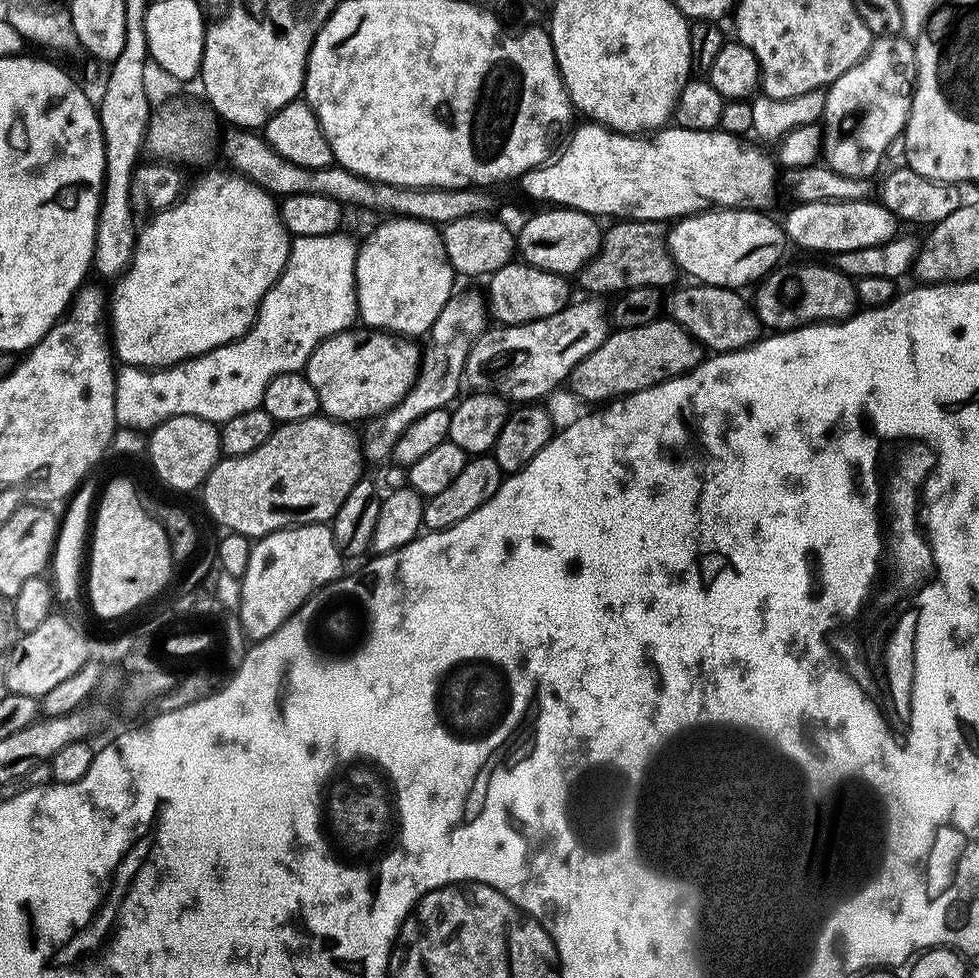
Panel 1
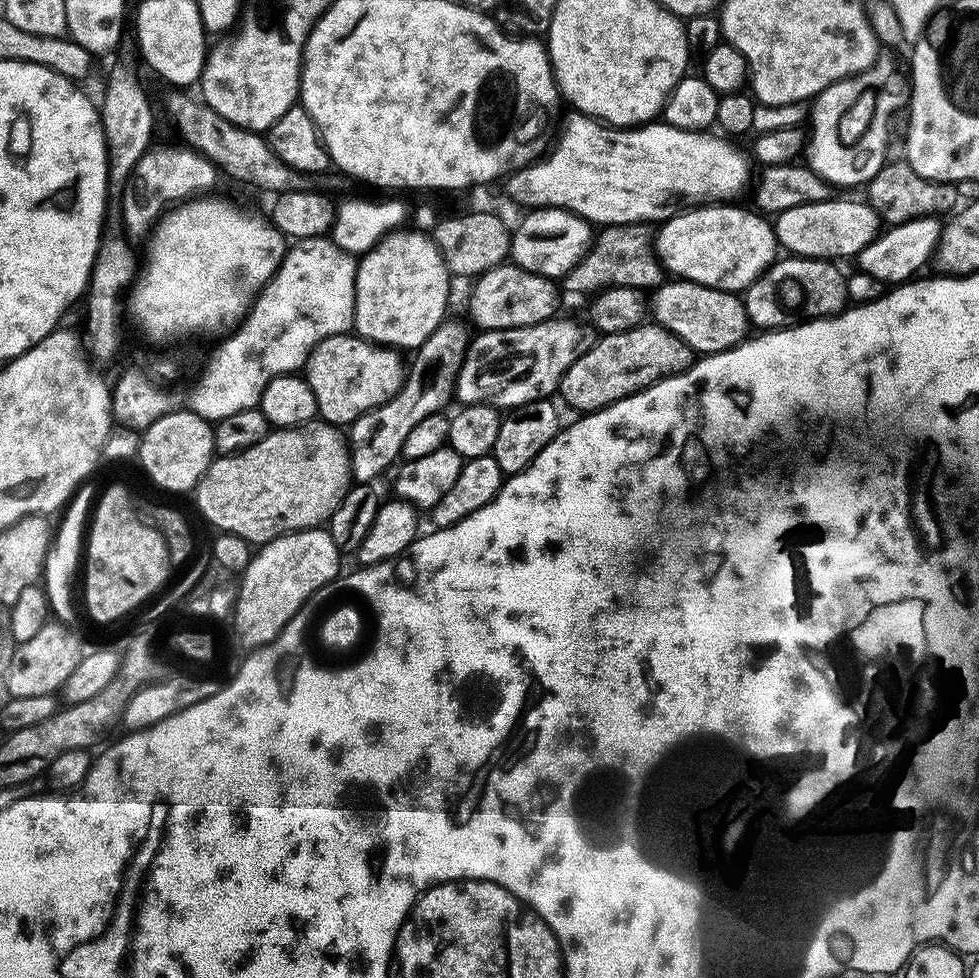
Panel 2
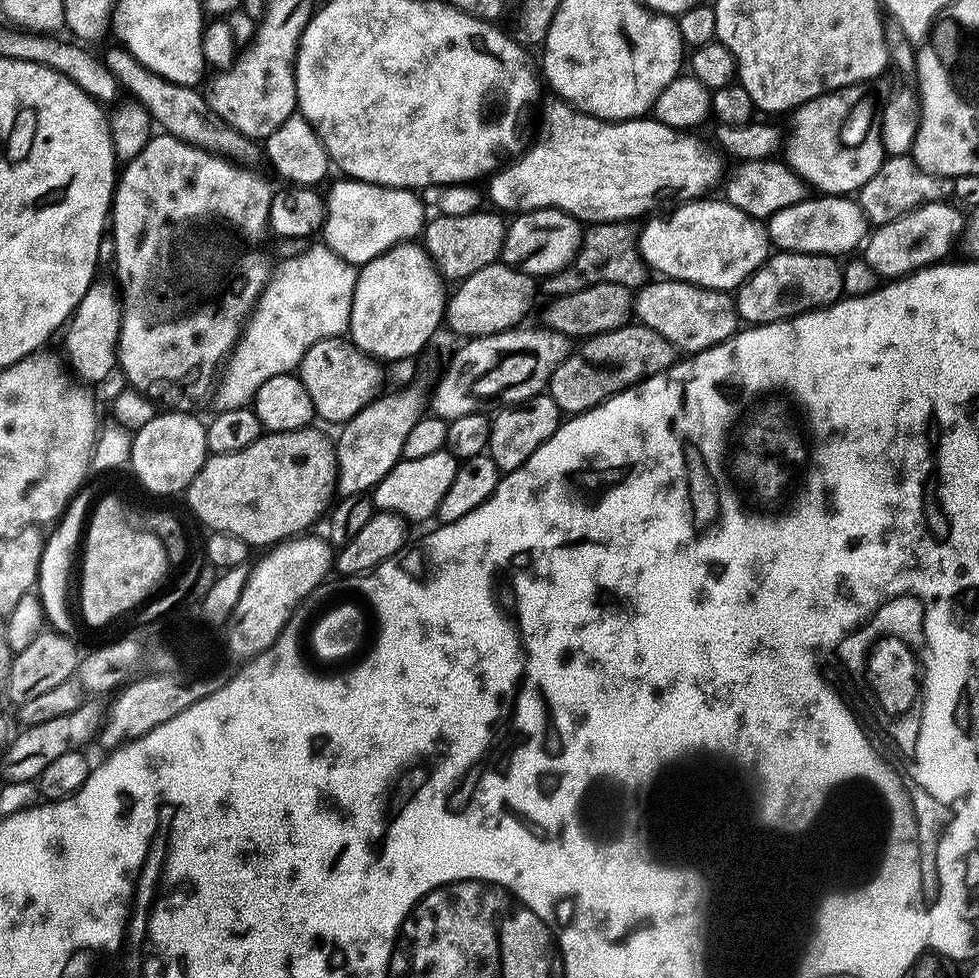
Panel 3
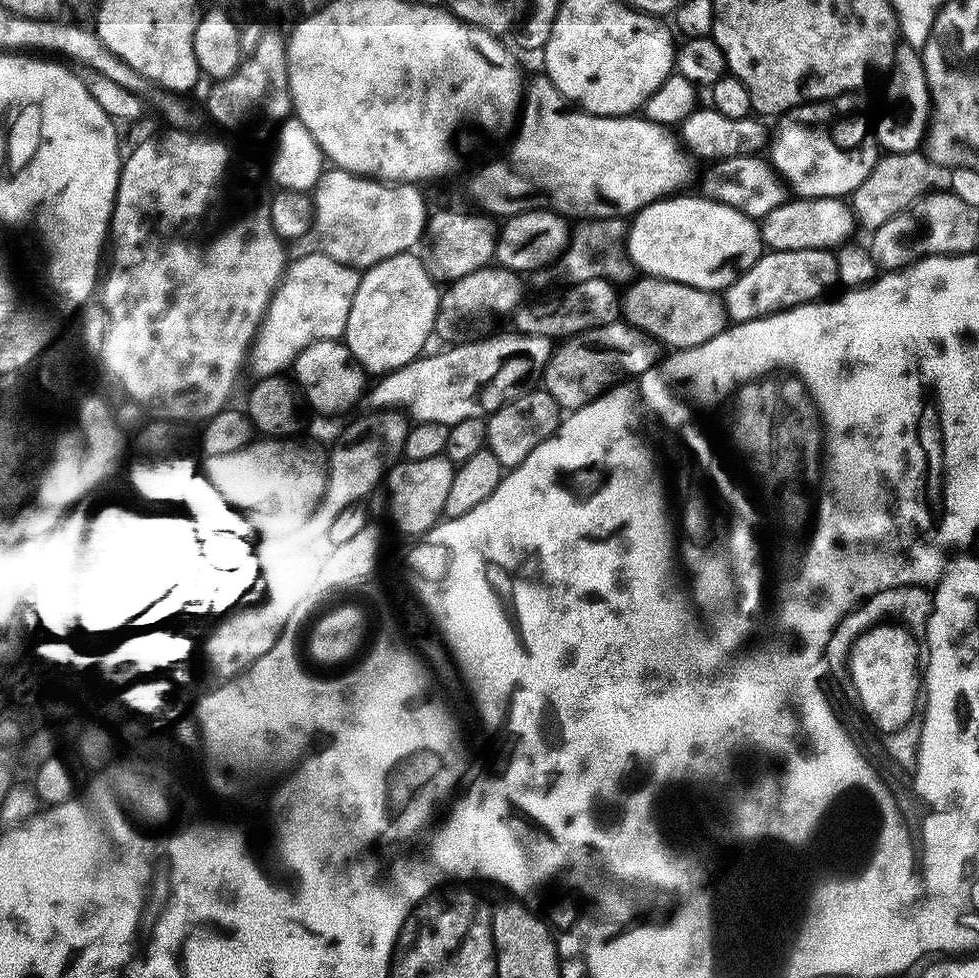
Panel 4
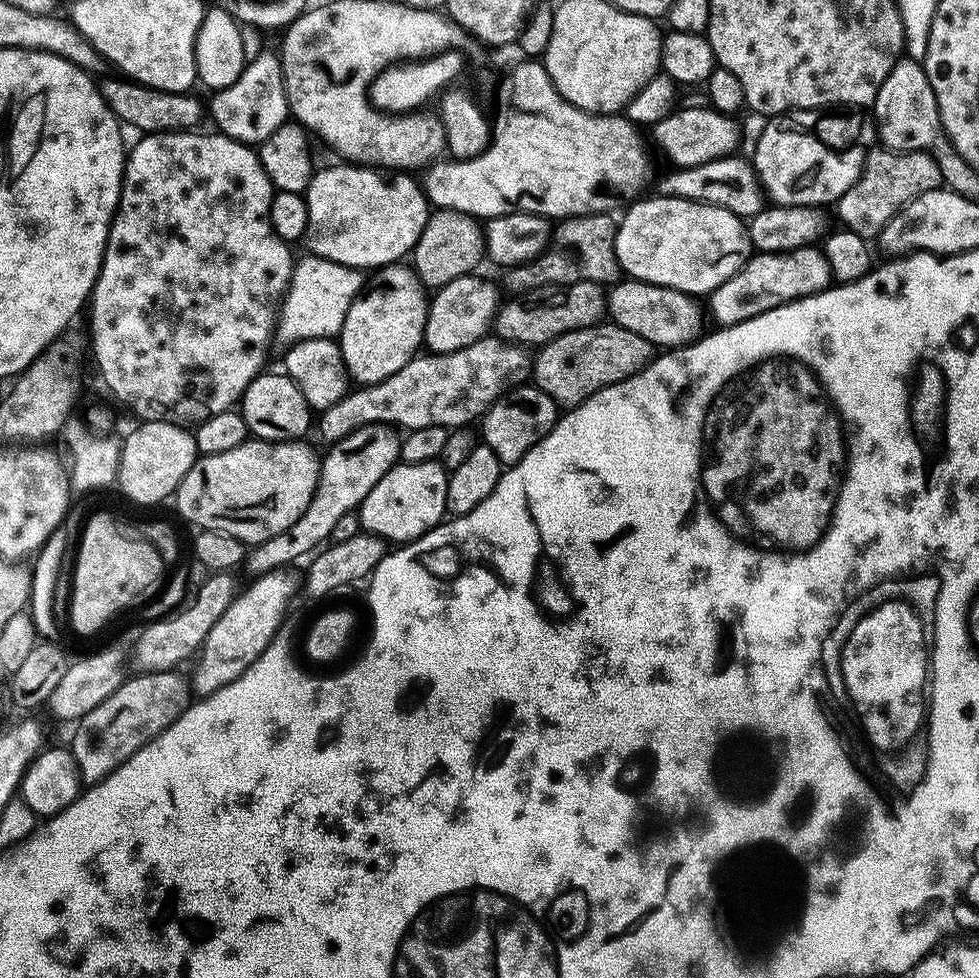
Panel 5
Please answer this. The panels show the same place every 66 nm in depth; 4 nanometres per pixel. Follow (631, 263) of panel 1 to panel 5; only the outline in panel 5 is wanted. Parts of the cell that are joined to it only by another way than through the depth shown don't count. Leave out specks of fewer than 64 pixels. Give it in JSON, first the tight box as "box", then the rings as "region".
{"box":[507,210,622,294],"region":[[[598,210],[592,216],[570,216],[555,225],[550,245],[535,260],[507,269],[508,284],[516,294],[531,292],[537,288],[563,286],[574,282],[594,282],[601,286],[620,283],[622,269],[616,253],[616,230],[614,219],[603,216]]]}

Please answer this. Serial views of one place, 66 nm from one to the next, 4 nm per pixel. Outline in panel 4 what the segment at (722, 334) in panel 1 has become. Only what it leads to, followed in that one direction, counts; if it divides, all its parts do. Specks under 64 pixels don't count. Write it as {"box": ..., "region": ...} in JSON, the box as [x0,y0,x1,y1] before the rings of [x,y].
{"box":[622,275,730,350],"region":[[[641,275],[623,289],[622,316],[661,345],[669,344],[672,350],[702,346],[702,342],[710,342],[730,324],[724,301],[715,291],[663,280],[660,276]]]}

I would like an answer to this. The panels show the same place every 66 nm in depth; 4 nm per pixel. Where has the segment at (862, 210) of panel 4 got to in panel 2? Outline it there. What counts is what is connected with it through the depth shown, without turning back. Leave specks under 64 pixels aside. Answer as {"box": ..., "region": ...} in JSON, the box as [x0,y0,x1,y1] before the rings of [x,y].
{"box":[866,162,958,226],"region":[[[907,162],[884,163],[878,174],[874,174],[872,181],[866,185],[866,192],[867,203],[872,205],[881,221],[888,226],[905,224],[907,220],[917,220],[923,216],[940,218],[943,212],[951,213],[958,204],[958,188],[955,183],[922,178],[922,174],[915,172]]]}

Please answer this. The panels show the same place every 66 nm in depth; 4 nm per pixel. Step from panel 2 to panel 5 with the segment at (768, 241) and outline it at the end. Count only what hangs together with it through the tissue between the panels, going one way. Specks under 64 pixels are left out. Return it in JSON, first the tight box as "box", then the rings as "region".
{"box":[616,195,753,298],"region":[[[653,195],[653,200],[644,200],[640,198],[635,201],[636,204],[624,216],[624,221],[619,221],[616,230],[616,253],[618,254],[618,262],[621,269],[633,280],[645,280],[647,284],[661,284],[667,288],[673,288],[679,292],[687,292],[689,296],[697,298],[703,297],[705,294],[711,294],[718,286],[722,286],[722,282],[726,282],[730,278],[734,278],[734,274],[738,274],[738,270],[753,255],[752,239],[748,237],[748,229],[745,221],[741,217],[736,216],[730,210],[722,210],[718,206],[710,206],[709,204],[699,204],[693,200],[680,200],[677,196],[661,196]]]}

